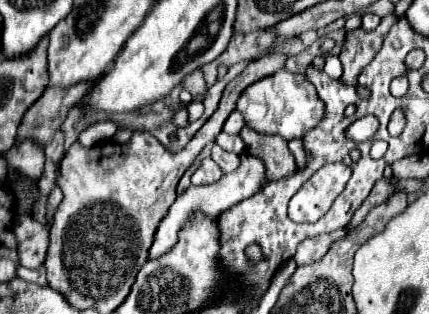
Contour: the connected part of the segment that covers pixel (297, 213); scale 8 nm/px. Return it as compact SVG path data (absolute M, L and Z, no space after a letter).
M343 163L323 165L289 201L289 219L295 223L315 223L345 189L349 177L351 169Z

